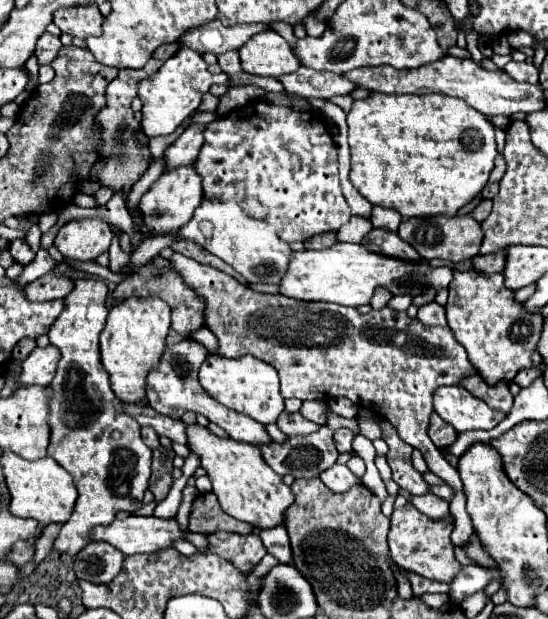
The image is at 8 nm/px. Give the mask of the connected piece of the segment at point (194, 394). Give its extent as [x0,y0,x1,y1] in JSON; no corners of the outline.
[146,340,272,446]

